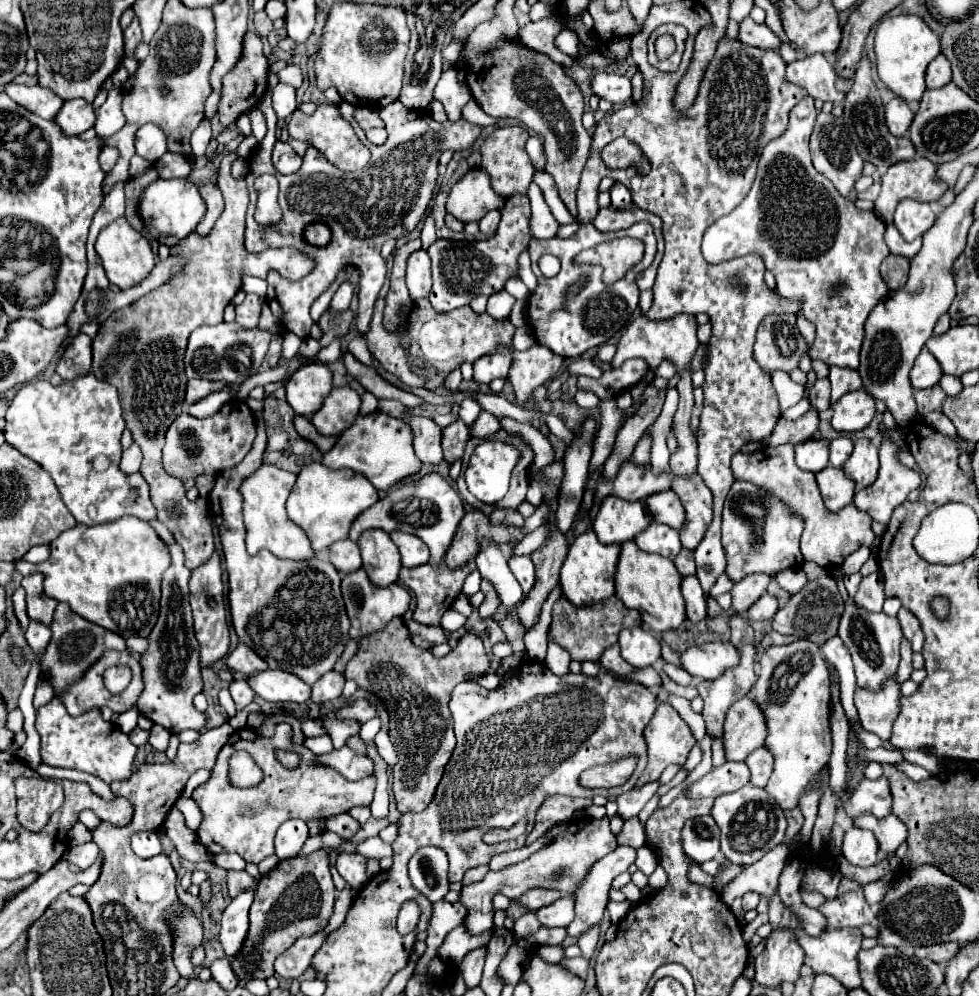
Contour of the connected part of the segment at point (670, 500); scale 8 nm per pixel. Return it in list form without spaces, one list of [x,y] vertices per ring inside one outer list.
[[[666,491],[666,493],[658,493],[658,495],[648,497],[646,507],[648,507],[654,521],[666,523],[678,531],[686,523],[686,517],[684,517],[686,511],[684,511],[684,507],[674,491]]]

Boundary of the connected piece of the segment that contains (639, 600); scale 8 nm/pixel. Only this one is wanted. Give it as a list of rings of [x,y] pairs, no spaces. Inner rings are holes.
[[[622,543],[618,569],[616,569],[616,597],[628,607],[642,611],[642,621],[660,635],[668,629],[678,629],[682,619],[686,619],[684,599],[680,593],[680,575],[676,565],[660,555],[644,553],[638,549],[636,543]]]

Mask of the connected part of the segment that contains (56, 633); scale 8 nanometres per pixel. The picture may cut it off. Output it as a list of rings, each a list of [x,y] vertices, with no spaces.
[[[58,603],[56,611],[54,611],[54,621],[52,621],[52,641],[46,649],[46,653],[42,655],[42,671],[46,671],[52,681],[54,681],[54,693],[60,693],[62,689],[66,689],[72,681],[76,681],[78,677],[82,677],[82,673],[106,651],[106,649],[116,649],[116,651],[124,651],[126,643],[118,633],[110,633],[86,619],[82,619],[80,615],[72,613],[72,609],[66,603]]]

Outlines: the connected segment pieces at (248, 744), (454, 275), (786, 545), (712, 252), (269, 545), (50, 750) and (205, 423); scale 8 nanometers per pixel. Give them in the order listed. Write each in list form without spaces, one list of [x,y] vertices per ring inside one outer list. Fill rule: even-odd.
[[[278,725],[274,737],[262,737],[256,731],[242,729],[234,731],[222,751],[218,753],[216,765],[212,769],[212,777],[194,789],[192,799],[204,813],[204,821],[198,827],[200,843],[218,843],[228,853],[238,853],[246,861],[260,863],[264,857],[274,853],[274,835],[278,827],[288,819],[312,819],[312,817],[332,817],[338,813],[346,813],[356,805],[370,805],[376,779],[360,779],[360,781],[346,781],[338,771],[326,769],[320,765],[312,765],[314,755],[304,745],[292,745],[288,741],[288,725]],[[236,751],[246,751],[252,755],[256,765],[262,769],[264,779],[250,789],[238,789],[230,783],[230,757]],[[276,751],[292,751],[300,755],[300,765],[296,769],[284,767],[276,759]]]
[[[512,195],[502,209],[502,221],[494,237],[482,241],[436,239],[428,247],[432,261],[430,303],[438,313],[470,305],[478,295],[494,295],[504,289],[510,277],[518,277],[518,257],[530,241],[530,203],[526,195]]]
[[[736,481],[726,497],[722,513],[722,547],[728,561],[726,575],[732,583],[738,583],[750,573],[766,573],[766,569],[772,569],[772,577],[776,577],[786,569],[800,567],[804,563],[800,553],[802,529],[802,521],[778,499],[748,481]]]
[[[806,97],[790,111],[790,121],[786,131],[772,139],[760,157],[758,173],[748,197],[728,215],[720,217],[714,225],[710,225],[704,233],[702,255],[708,263],[720,263],[732,257],[758,253],[766,269],[776,277],[776,289],[784,297],[802,299],[802,315],[816,325],[816,339],[810,347],[810,357],[820,359],[826,365],[840,365],[856,369],[860,363],[860,347],[864,339],[864,321],[868,313],[878,305],[880,299],[890,291],[878,271],[880,263],[890,255],[888,245],[884,243],[884,223],[878,219],[874,211],[860,211],[848,199],[844,199],[834,185],[820,175],[812,161],[808,139],[816,121],[814,99]],[[830,283],[842,283],[842,291],[830,299],[826,289],[830,291]]]
[[[262,465],[254,475],[246,477],[242,483],[242,497],[244,497],[244,523],[246,523],[246,549],[250,555],[256,555],[262,549],[272,551],[280,559],[312,559],[314,551],[310,547],[308,537],[300,527],[290,523],[286,515],[286,499],[290,495],[290,489],[296,483],[296,475],[282,471],[274,465]]]
[[[54,699],[48,705],[36,709],[36,731],[42,739],[42,763],[46,765],[86,771],[106,783],[126,779],[132,773],[136,745],[130,743],[128,735],[122,733],[118,725],[112,729],[112,723],[102,719],[100,709],[90,709],[86,715],[72,717],[64,705]]]
[[[230,401],[216,415],[206,419],[182,413],[166,431],[164,469],[168,475],[178,477],[180,481],[194,479],[198,475],[218,475],[220,471],[238,465],[246,457],[254,437],[254,415],[246,403]]]

